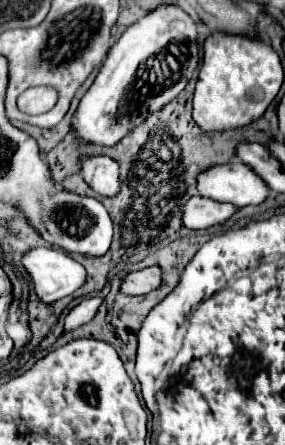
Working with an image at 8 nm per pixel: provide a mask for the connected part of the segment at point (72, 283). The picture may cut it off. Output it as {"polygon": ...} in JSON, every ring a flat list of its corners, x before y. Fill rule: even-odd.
{"polygon":[[39,247,25,253,23,267,31,275,39,299,45,303,69,297,87,279,87,271,79,261,51,247]]}

